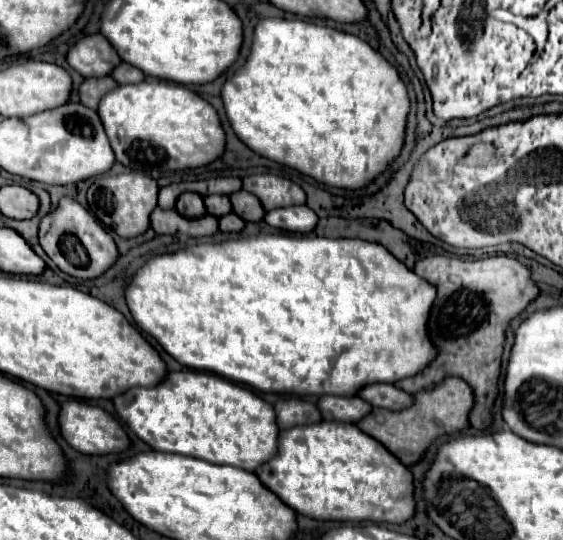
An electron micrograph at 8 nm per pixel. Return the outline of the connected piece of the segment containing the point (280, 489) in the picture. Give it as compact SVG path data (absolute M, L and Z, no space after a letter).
M322 421L316 425L302 425L280 431L280 449L258 471L262 483L272 489L286 505L300 515L320 521L374 521L374 523L406 523L414 517L414 477L410 469L400 463L380 441L370 439L352 423Z

